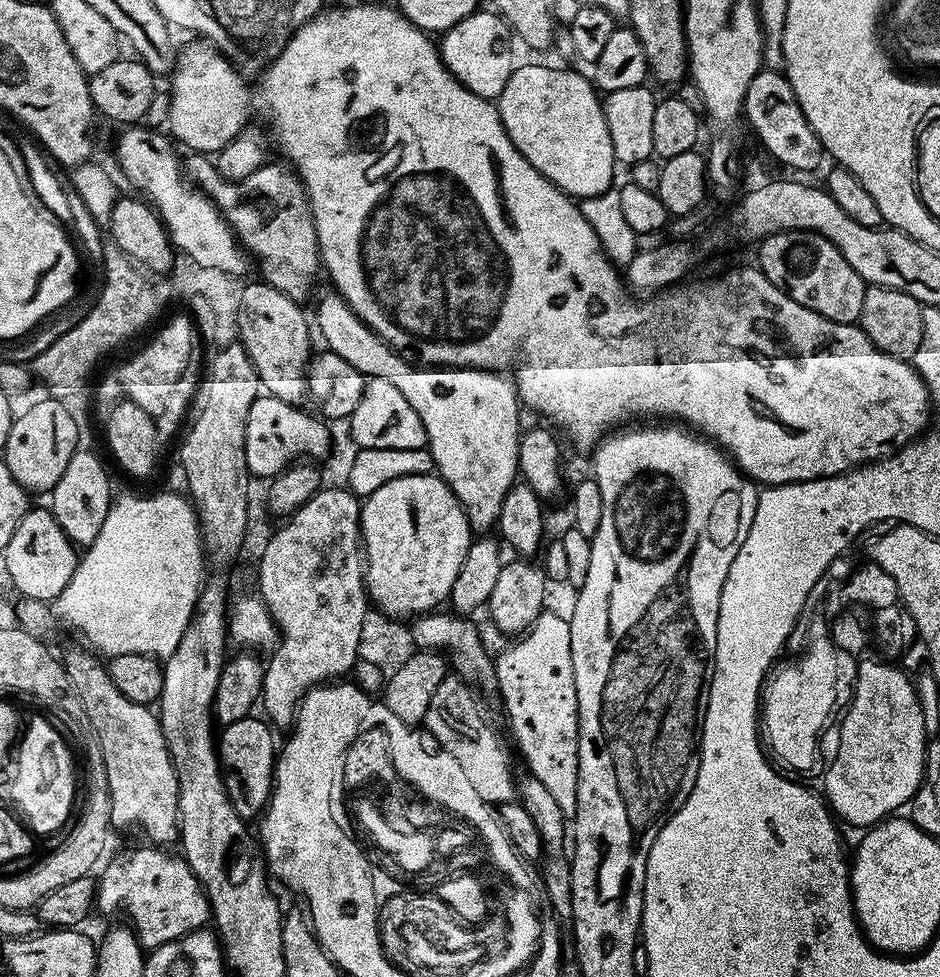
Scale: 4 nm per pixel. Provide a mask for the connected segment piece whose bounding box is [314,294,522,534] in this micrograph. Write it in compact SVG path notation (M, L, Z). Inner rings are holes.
M338 294L331 295L332 296L324 296L321 298L320 305L318 305L316 308L316 322L314 318L315 327L320 327L320 332L322 335L324 335L325 342L328 343L325 344L327 351L333 352L334 354L338 354L338 358L342 358L346 362L350 362L350 366L354 366L354 370L358 370L366 378L385 380L386 382L390 382L390 386L398 386L398 390L402 390L402 398L406 398L406 402L410 402L410 406L414 406L414 414L418 414L418 418L422 418L422 426L426 430L426 438L428 439L426 447L428 451L432 453L432 457L434 458L434 462L436 463L435 471L438 473L440 479L447 482L447 484L450 486L450 490L458 498L458 502L460 503L460 505L464 507L464 513L466 514L466 518L468 519L468 525L472 527L473 533L484 534L487 533L489 530L495 529L500 518L500 511L502 510L502 498L506 498L506 494L511 490L512 485L517 483L518 473L520 470L520 463L518 462L518 450L520 449L520 438L522 435L522 427L520 428L520 412L522 413L522 405L519 396L516 395L515 384L512 383L511 379L509 379L507 375L501 374L499 372L484 372L480 368L438 368L435 366L417 366L415 363L405 360L404 357L400 355L400 353L395 352L393 348L391 348L391 346L385 344L384 339L382 339L382 337L380 337L378 334L374 334L373 332L371 332L371 330L369 330L369 328L367 328L367 326L365 326L365 324L362 323L362 321L360 321L354 313L352 313L352 311L350 310L350 306L346 303L345 300L342 299L342 297L340 297Z

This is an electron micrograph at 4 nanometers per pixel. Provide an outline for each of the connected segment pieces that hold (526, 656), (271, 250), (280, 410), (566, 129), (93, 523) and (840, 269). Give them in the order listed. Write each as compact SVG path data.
M545 610L541 612L538 619L529 626L527 632L523 633L501 656L495 657L496 662L496 687L498 696L504 699L504 712L508 715L508 724L512 727L512 736L516 739L516 744L520 747L520 752L524 755L524 760L528 763L527 771L542 782L554 797L554 802L558 802L558 810L562 810L565 818L575 817L578 806L578 694L574 690L574 658L570 654L570 626L565 617L560 617L558 613Z
M189 151L182 167L189 180L198 185L224 213L249 257L260 259L263 283L297 302L312 288L316 271L321 271L320 247L312 209L308 207L308 189L291 167L269 162L241 180L226 180L205 153Z
M269 394L256 397L254 406L250 406L250 418L246 418L246 466L253 477L273 478L289 465L305 458L320 462L327 454L332 444L328 437L329 425L319 415L311 416L303 410L303 407L288 405Z
M548 64L513 67L498 98L498 107L510 142L560 191L583 200L613 187L614 146L610 142L601 97L585 73L583 76Z
M76 451L70 462L66 462L62 478L52 487L50 499L50 511L72 543L77 546L92 544L94 538L98 538L98 530L102 530L102 522L106 522L106 514L114 499L112 484L108 481L103 462L92 452Z
M775 232L759 241L758 248L760 271L766 274L770 283L794 298L794 302L834 322L854 324L859 321L865 282L825 236L817 232Z

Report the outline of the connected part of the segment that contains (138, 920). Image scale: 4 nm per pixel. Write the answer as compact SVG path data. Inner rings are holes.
M160 846L143 847L137 852L130 853L129 856L116 856L112 861L109 859L103 865L104 873L101 874L100 880L98 876L94 904L97 909L101 908L104 912L116 912L119 908L124 908L125 914L132 919L128 919L130 927L136 933L141 947L144 950L151 950L166 942L174 942L186 934L203 929L209 923L210 909L204 887L200 885L198 877L192 873L192 867L188 865L188 861L184 859L183 855L171 856L168 853L171 851Z

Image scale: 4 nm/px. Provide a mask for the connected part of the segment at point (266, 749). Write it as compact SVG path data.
M251 715L233 724L225 724L221 731L224 733L219 733L218 736L218 755L224 788L234 810L246 822L255 821L268 806L274 787L278 755L278 744L272 741L273 729L263 719L256 719L255 715Z

